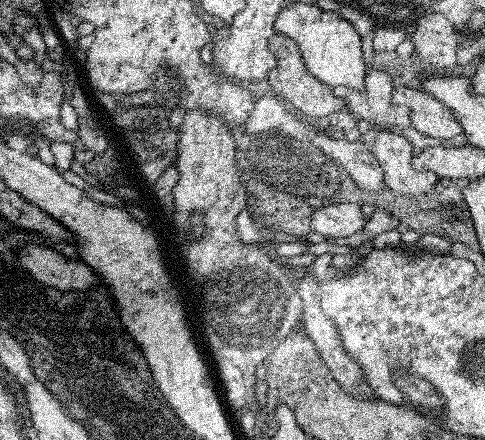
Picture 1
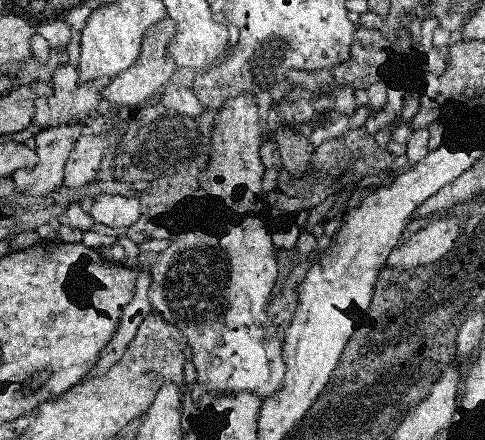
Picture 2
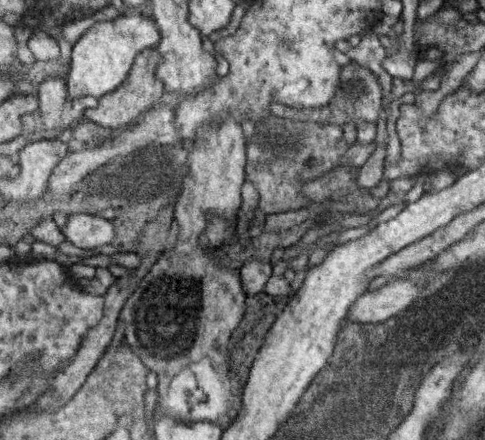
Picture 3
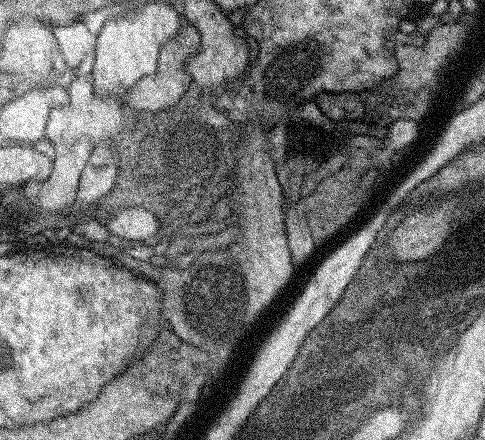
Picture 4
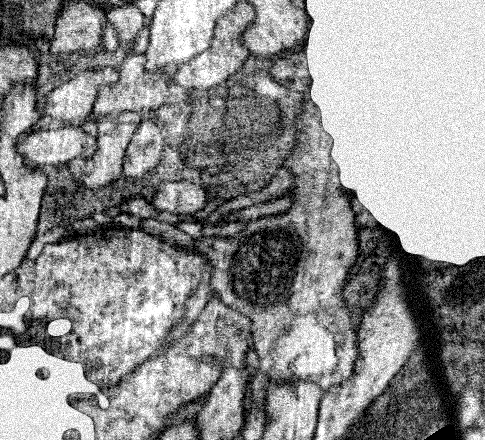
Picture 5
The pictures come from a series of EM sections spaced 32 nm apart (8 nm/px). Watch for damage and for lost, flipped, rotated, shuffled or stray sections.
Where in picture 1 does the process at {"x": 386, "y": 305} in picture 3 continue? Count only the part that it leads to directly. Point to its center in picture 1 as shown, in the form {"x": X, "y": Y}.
{"x": 45, "y": 267}

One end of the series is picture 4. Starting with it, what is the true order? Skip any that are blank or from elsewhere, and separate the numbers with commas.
4, 5, 2, 1, 3

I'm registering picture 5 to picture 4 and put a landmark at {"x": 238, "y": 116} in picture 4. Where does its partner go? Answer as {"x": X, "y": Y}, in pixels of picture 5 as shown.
{"x": 301, "y": 86}

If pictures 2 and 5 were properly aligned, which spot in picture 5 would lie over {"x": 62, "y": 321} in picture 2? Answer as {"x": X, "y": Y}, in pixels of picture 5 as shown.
{"x": 119, "y": 307}

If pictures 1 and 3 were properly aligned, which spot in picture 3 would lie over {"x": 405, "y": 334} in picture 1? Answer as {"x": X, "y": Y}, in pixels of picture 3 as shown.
{"x": 19, "y": 343}

